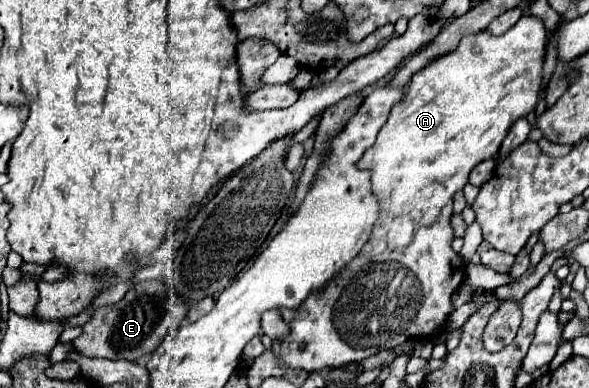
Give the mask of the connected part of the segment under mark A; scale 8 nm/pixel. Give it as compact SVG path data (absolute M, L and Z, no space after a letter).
M521 16L503 36L493 36L487 30L465 36L455 52L433 60L413 76L409 92L393 106L375 144L357 162L357 168L371 174L371 192L379 200L379 218L361 254L319 294L311 294L301 302L297 310L279 310L281 318L289 322L289 334L285 340L273 340L271 350L283 370L317 372L339 368L365 360L379 350L391 350L411 340L411 336L431 336L445 328L443 322L455 310L451 298L465 280L465 262L451 248L453 194L463 190L469 172L481 160L497 156L509 126L535 108L543 78L545 44L545 26L533 16Z

